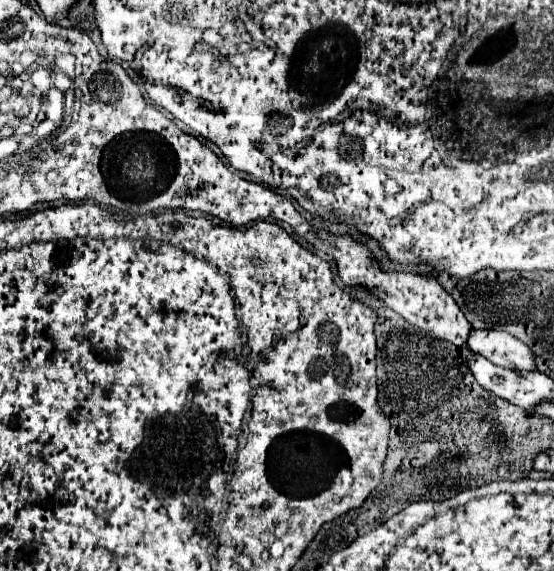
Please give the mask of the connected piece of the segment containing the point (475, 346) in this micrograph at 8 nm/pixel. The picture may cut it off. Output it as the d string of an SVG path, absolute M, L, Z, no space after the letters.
M472 330L468 348L492 364L510 370L536 370L532 350L518 338L498 330Z

